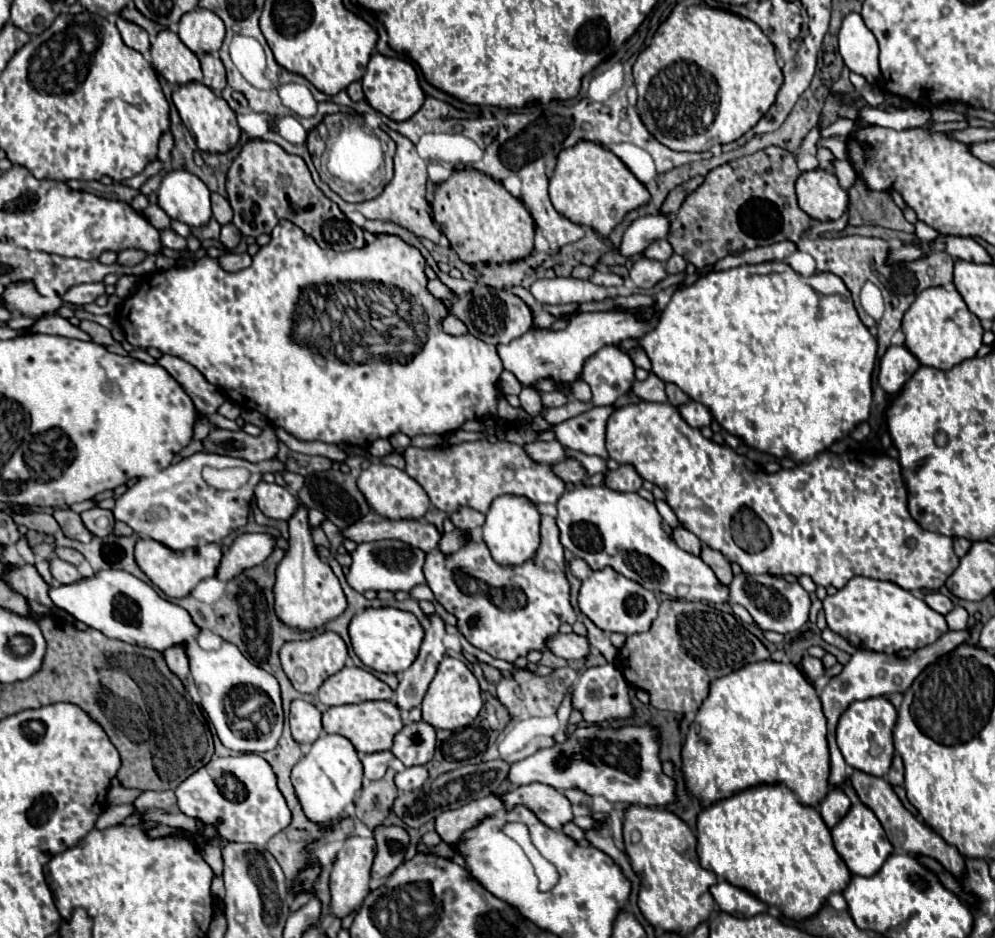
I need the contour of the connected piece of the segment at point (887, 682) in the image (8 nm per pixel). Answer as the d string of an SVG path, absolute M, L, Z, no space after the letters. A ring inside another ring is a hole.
M945 632L937 642L933 642L931 646L925 646L921 650L915 650L911 656L907 658L899 658L899 656L889 656L883 652L873 652L873 650L857 650L849 664L845 664L843 672L839 676L833 676L829 680L829 684L825 686L823 694L821 694L821 702L823 702L823 712L827 716L827 740L829 740L829 754L830 754L830 776L829 784L831 786L845 786L847 780L847 764L841 756L841 750L837 748L835 742L835 726L839 721L839 716L843 714L843 710L853 702L853 700L867 700L867 698L875 698L875 696L885 696L891 692L905 692L913 680L919 676L919 672L931 664L935 658L951 652L955 646L963 644L969 638L969 632Z

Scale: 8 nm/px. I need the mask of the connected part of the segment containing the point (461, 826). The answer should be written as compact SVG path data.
M499 794L485 796L481 800L473 800L461 808L457 808L457 810L447 810L447 812L439 814L435 818L435 830L445 844L453 846L467 828L479 824L485 816L501 814L503 810L505 810L505 804L499 798Z

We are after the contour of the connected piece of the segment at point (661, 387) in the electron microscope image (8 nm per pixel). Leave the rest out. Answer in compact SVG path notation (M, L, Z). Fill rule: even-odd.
M651 372L644 381L635 380L632 393L645 402L667 402L665 384Z

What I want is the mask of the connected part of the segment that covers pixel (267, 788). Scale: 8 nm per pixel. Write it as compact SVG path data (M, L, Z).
M239 754L229 758L211 758L209 764L199 768L195 774L191 774L185 782L179 784L175 790L179 810L195 820L201 820L209 826L217 826L217 832L227 838L229 842L251 842L265 846L277 832L285 830L291 820L289 806L285 804L285 798L281 796L281 790L277 788L277 776L271 768L271 764L261 758L259 754Z

